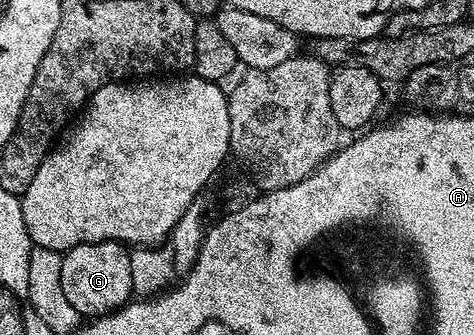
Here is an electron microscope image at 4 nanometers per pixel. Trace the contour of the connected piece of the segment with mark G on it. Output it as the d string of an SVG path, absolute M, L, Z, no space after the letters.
M113 239L76 245L63 254L60 285L79 317L97 317L117 312L114 310L124 306L134 295L130 251Z

